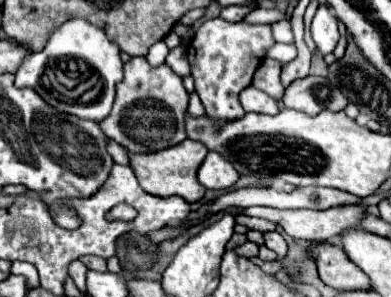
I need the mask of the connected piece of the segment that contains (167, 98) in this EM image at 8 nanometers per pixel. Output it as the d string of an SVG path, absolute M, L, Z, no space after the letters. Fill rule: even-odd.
M132 58L124 64L124 80L118 84L114 108L110 116L100 122L100 128L110 140L126 148L130 154L148 154L186 140L186 112L188 92L182 78L176 76L166 64L152 68L146 58Z

